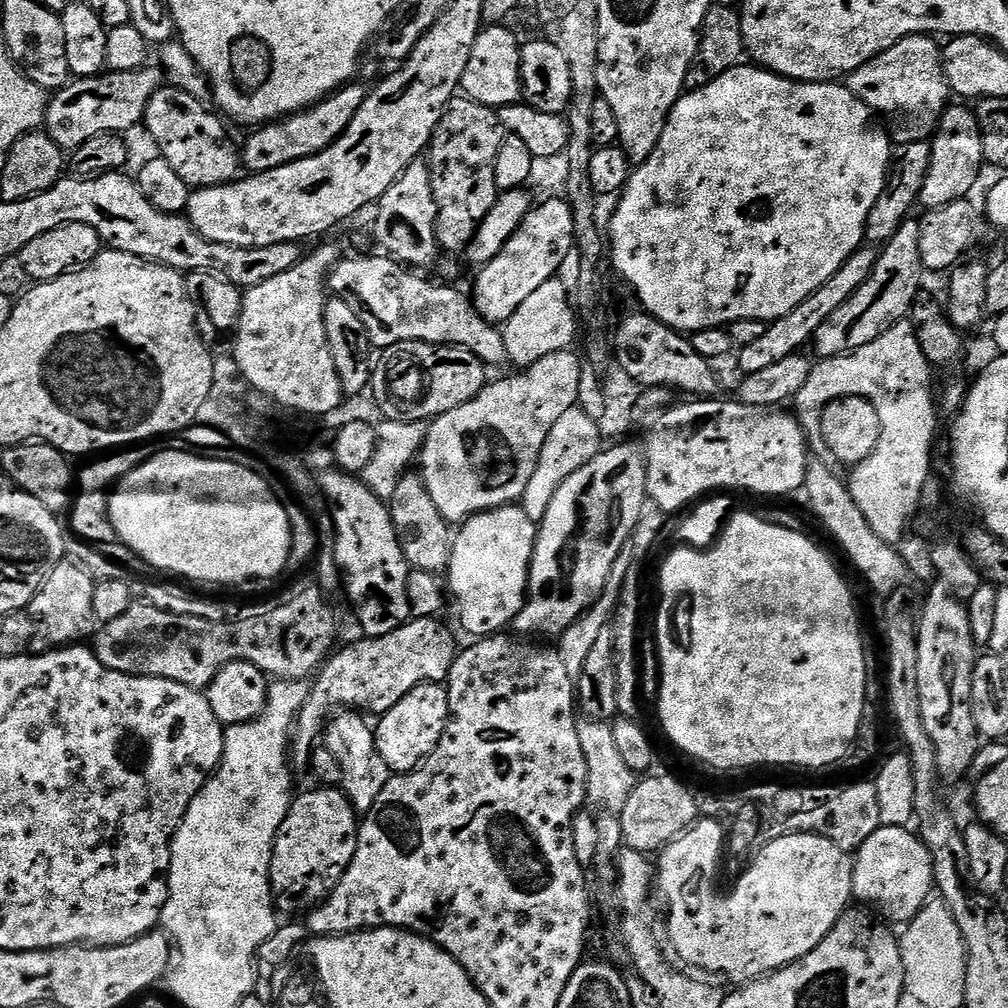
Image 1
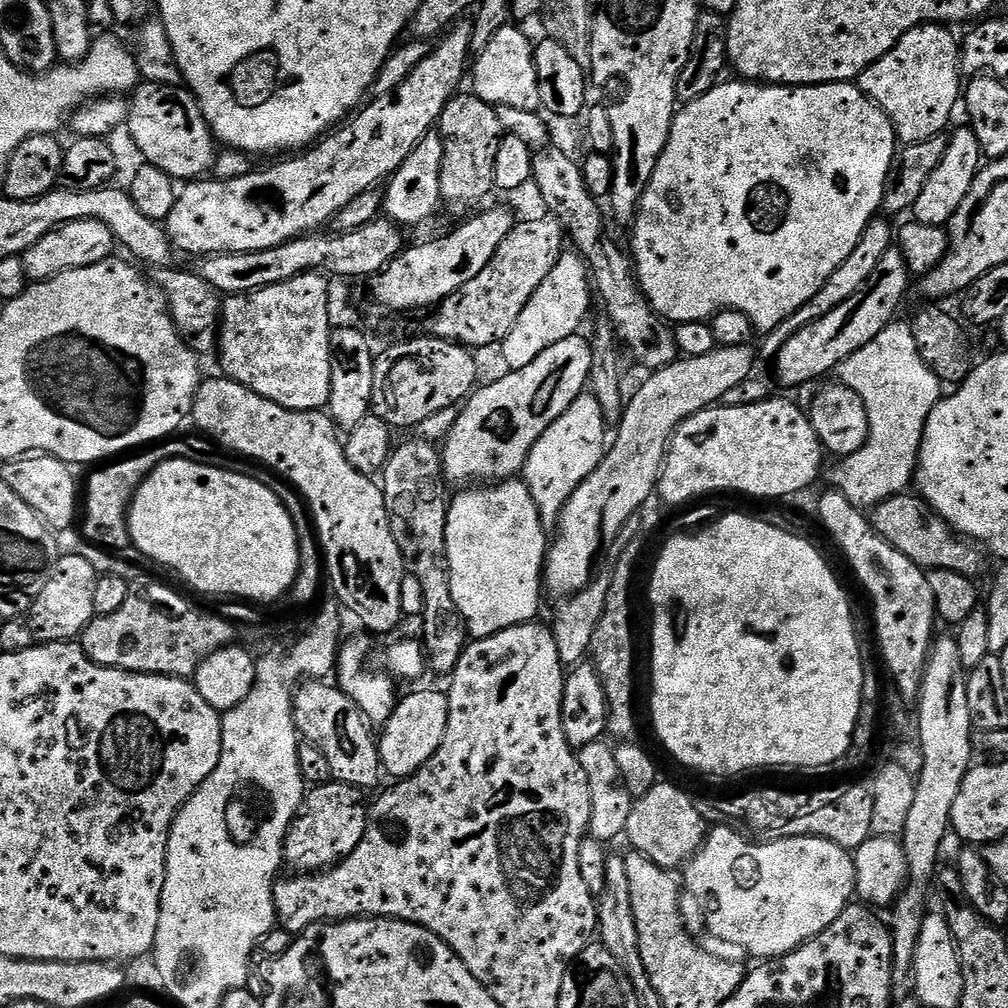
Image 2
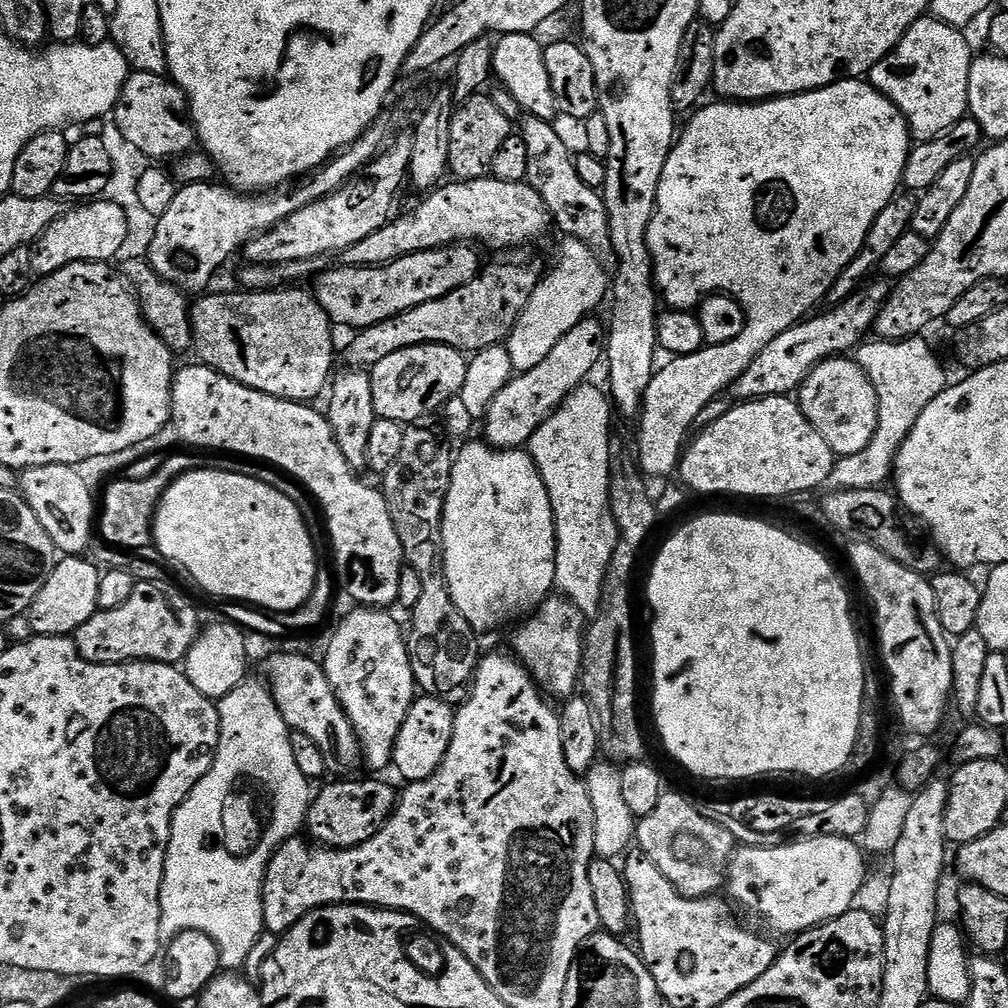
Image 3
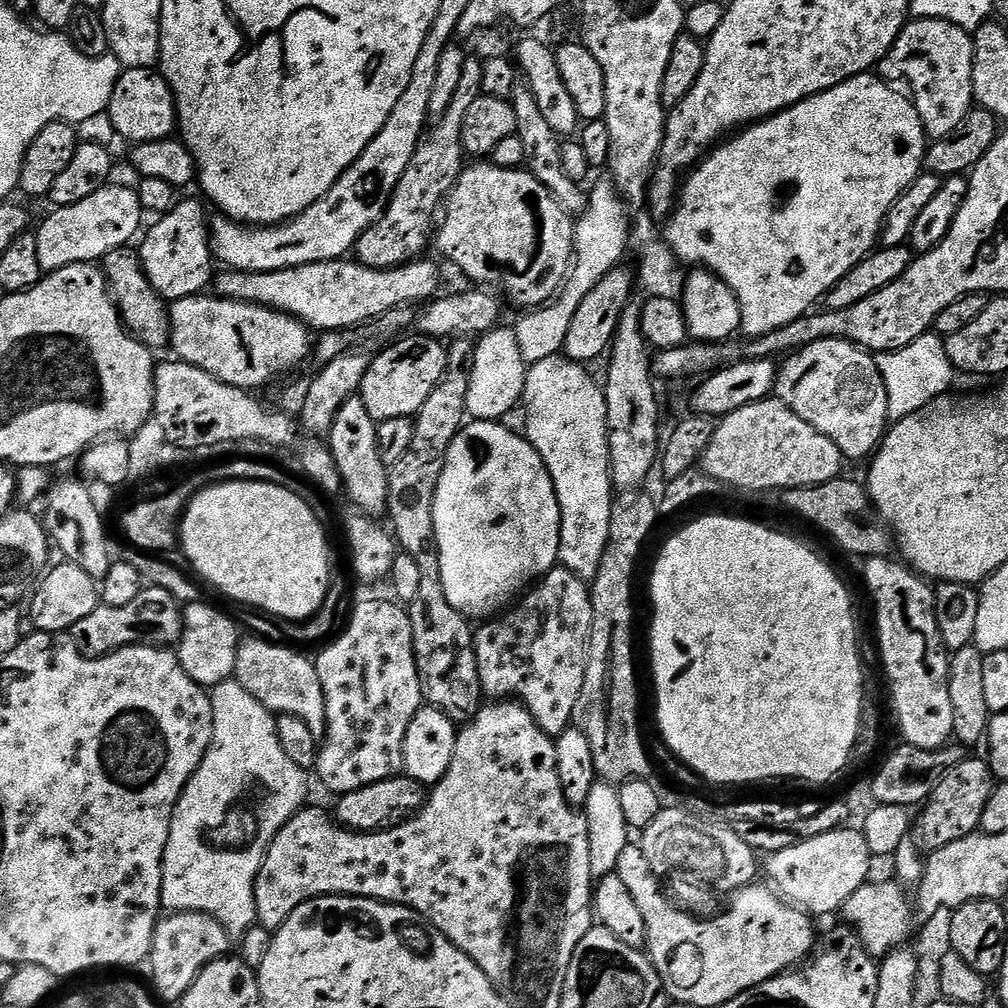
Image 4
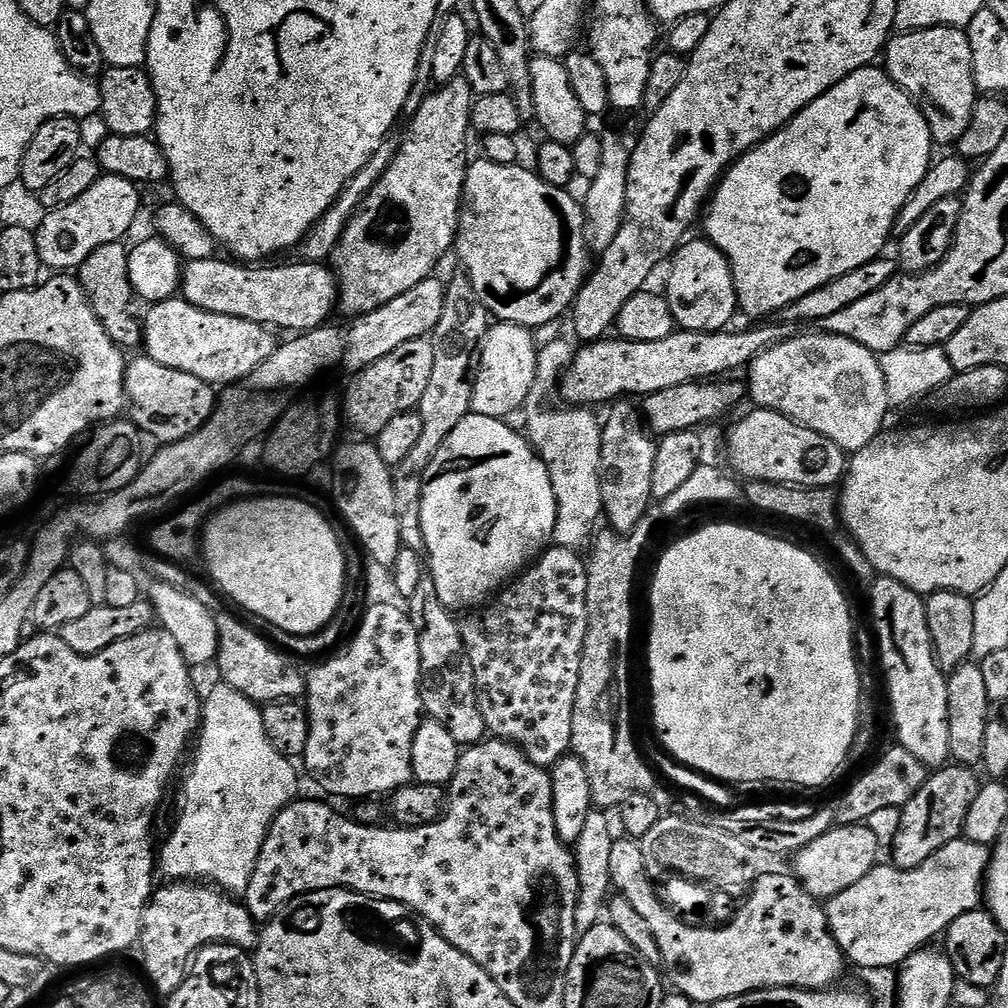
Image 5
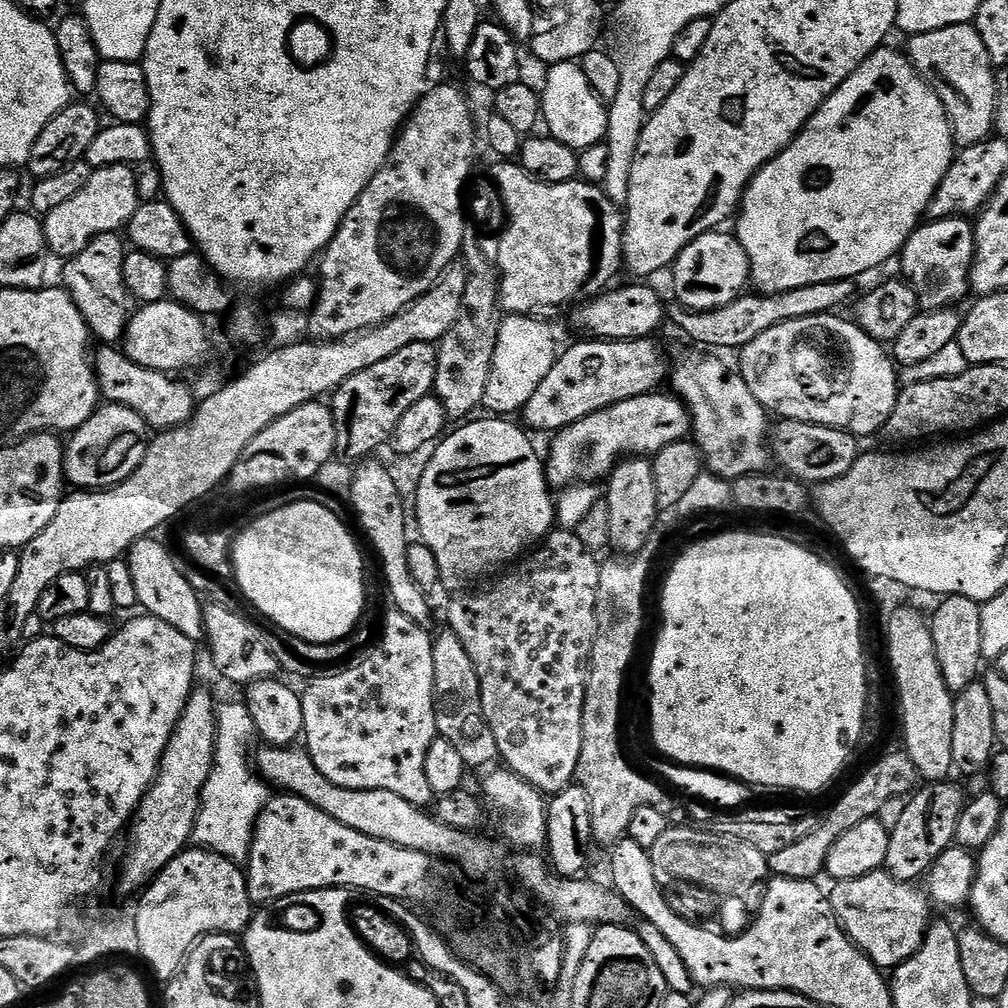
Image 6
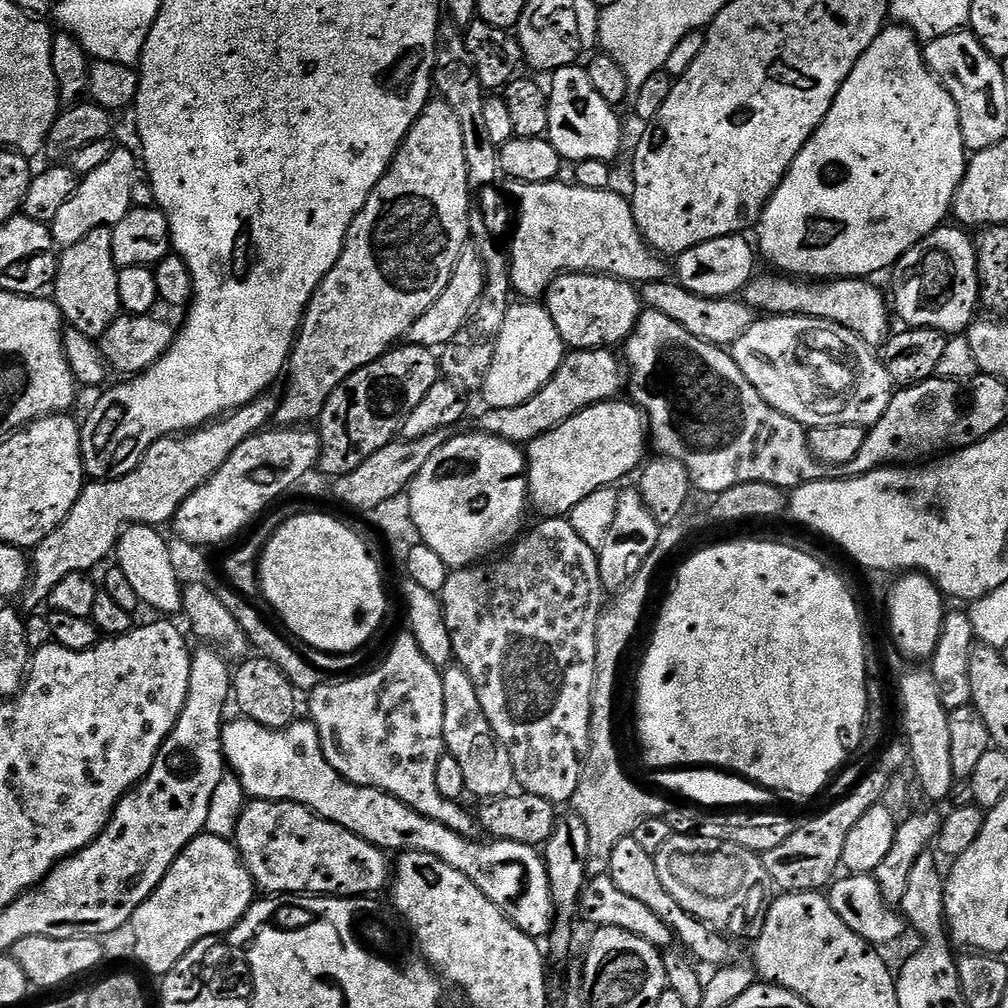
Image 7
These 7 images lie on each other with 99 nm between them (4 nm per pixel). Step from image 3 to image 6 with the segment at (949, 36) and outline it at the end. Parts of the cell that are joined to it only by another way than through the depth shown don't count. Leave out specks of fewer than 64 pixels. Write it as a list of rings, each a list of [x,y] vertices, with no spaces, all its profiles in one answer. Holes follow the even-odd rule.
[[[955,24],[946,26],[942,30],[930,30],[907,41],[906,55],[916,67],[916,73],[927,84],[934,85],[938,98],[948,115],[948,121],[952,124],[952,137],[956,139],[960,148],[969,148],[980,144],[983,140],[993,135],[996,127],[996,72],[992,59],[988,57],[986,45],[976,33],[972,24]]]

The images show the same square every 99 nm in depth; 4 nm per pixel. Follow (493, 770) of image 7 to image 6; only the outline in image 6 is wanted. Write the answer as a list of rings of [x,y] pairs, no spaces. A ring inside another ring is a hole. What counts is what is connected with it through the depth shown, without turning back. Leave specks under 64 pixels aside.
[[[451,630],[435,633],[432,641],[434,654],[434,702],[436,703],[436,731],[439,739],[451,742],[462,754],[465,769],[484,768],[497,763],[500,751],[494,742],[494,730],[486,722],[482,710],[482,690],[478,670],[466,654],[466,646],[458,642],[458,634]],[[488,764],[488,765],[487,765]]]

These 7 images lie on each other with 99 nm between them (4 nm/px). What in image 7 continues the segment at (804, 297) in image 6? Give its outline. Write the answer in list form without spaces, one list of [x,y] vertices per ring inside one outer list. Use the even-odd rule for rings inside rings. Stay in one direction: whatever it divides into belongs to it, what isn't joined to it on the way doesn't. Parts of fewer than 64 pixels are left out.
[[[671,279],[656,280],[652,284],[643,285],[642,304],[647,311],[674,318],[674,322],[690,330],[694,338],[702,338],[725,350],[731,349],[732,344],[738,342],[738,338],[742,338],[742,334],[746,334],[746,330],[750,330],[750,326],[758,319],[757,313],[750,305],[744,303],[743,299],[706,298],[686,290],[679,282],[673,282]]]

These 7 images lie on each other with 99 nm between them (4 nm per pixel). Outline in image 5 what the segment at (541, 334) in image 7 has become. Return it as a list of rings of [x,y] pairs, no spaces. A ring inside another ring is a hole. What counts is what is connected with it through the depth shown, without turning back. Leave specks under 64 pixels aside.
[[[493,323],[482,350],[482,366],[474,382],[472,412],[495,420],[508,418],[511,412],[519,413],[536,381],[537,366],[538,345],[529,329],[517,324]]]

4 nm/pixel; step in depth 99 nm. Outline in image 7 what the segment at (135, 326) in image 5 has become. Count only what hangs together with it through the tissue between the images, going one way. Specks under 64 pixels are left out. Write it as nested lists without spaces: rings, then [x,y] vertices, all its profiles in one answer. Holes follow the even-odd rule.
[[[111,228],[90,230],[90,234],[67,245],[59,253],[55,288],[54,302],[67,327],[77,328],[82,334],[99,338],[114,323],[122,309],[118,298],[118,269],[112,261]]]

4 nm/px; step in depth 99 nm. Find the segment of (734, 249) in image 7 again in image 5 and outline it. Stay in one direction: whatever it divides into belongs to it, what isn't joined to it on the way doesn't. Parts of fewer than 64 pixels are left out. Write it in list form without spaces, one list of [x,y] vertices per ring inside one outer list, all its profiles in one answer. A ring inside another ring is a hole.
[[[699,239],[681,243],[670,261],[672,269],[668,272],[666,289],[668,305],[683,331],[722,332],[731,325],[728,323],[732,315],[738,312],[732,266],[724,257],[724,252],[715,248],[711,240]]]

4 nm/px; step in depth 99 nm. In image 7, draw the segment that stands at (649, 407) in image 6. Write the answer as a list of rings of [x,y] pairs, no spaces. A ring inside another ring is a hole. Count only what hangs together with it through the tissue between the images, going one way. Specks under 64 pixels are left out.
[[[631,399],[607,400],[574,414],[574,418],[562,422],[562,426],[554,426],[554,430],[534,438],[526,446],[526,475],[531,507],[544,512],[540,514],[548,518],[567,517],[574,510],[574,506],[578,506],[578,502],[582,502],[590,494],[600,488],[619,485],[619,480],[626,479],[632,471],[635,473],[645,459],[644,444],[646,448],[644,414]]]

